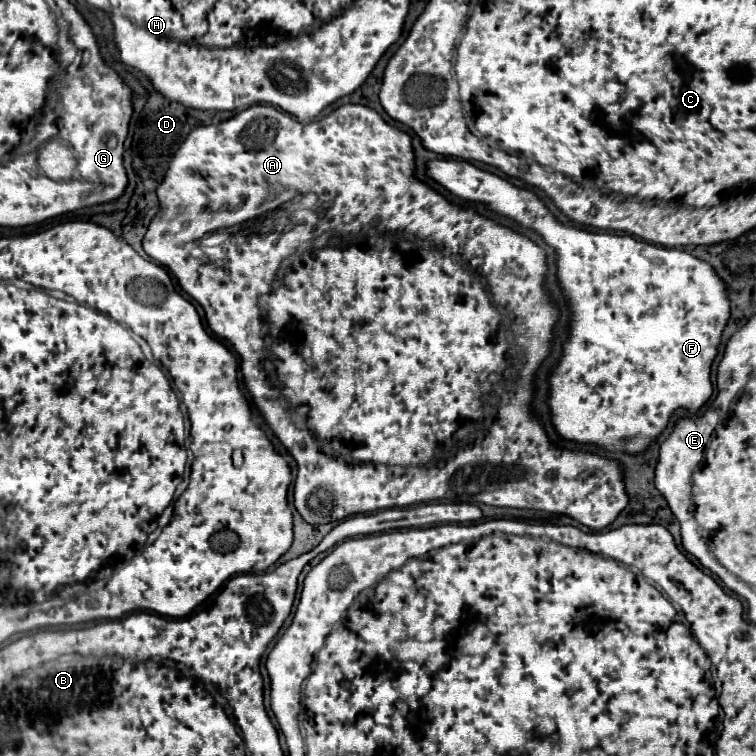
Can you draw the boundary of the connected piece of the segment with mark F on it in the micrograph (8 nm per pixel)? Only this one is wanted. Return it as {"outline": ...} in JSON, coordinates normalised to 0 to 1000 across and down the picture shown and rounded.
{"outline":[[[581,209],[566,214],[566,230],[569,235],[574,235],[579,243],[585,243],[590,251],[595,251],[601,259],[606,262],[614,262],[614,265],[624,265],[624,267],[640,267],[646,275],[656,278],[659,283],[664,286],[672,286],[677,291],[683,291],[688,299],[693,302],[704,302],[709,304],[712,310],[717,310],[717,315],[730,325],[735,328],[735,336],[738,336],[738,370],[741,370],[741,378],[754,399],[754,407],[759,413],[757,418],[757,442],[754,442],[754,450],[751,455],[746,458],[746,471],[741,476],[741,481],[733,487],[730,497],[728,497],[728,542],[730,542],[730,561],[735,566],[735,571],[743,577],[743,579],[751,579],[751,582],[765,582],[765,585],[783,585],[783,587],[794,587],[804,595],[825,595],[825,598],[833,598],[833,601],[844,601],[844,598],[852,598],[857,593],[857,587],[878,569],[878,563],[884,561],[884,553],[892,542],[897,540],[907,540],[907,542],[915,542],[921,545],[923,540],[929,540],[937,526],[942,524],[942,505],[939,505],[939,481],[947,471],[947,460],[950,460],[950,452],[952,452],[952,444],[955,444],[955,437],[966,421],[966,399],[960,394],[960,378],[958,373],[947,365],[947,360],[929,344],[913,339],[910,333],[899,333],[899,331],[886,331],[886,328],[876,328],[876,325],[865,325],[865,323],[857,323],[857,320],[849,320],[849,317],[841,317],[836,312],[817,312],[817,310],[791,310],[791,307],[778,307],[778,304],[770,304],[770,302],[762,302],[762,299],[751,299],[751,296],[743,296],[735,291],[735,286],[722,275],[722,270],[701,251],[696,249],[685,249],[685,246],[677,246],[672,238],[646,228],[646,225],[635,225],[632,220],[627,220],[624,214],[619,212],[610,212],[603,209]]]}

